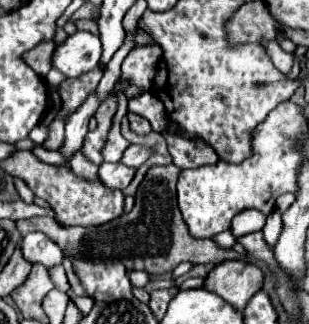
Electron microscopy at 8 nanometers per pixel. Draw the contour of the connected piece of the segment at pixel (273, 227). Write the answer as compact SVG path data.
M274 209L270 215L268 215L268 221L266 221L266 227L264 227L264 241L268 243L268 245L276 245L276 241L278 241L278 235L280 235L280 231L282 231L282 219L280 219L280 213Z

